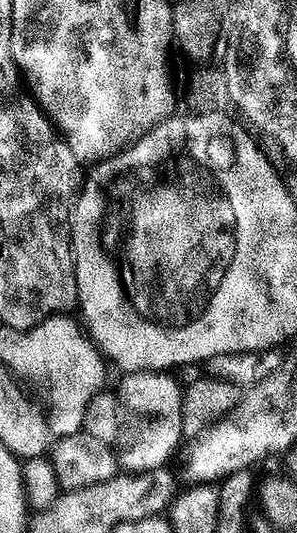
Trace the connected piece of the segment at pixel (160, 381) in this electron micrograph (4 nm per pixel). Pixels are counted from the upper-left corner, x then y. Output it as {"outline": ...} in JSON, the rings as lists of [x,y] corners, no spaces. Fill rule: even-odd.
{"outline":[[[131,371],[122,374],[121,384],[115,387],[117,409],[121,412],[121,434],[115,447],[115,456],[120,470],[125,473],[152,473],[162,470],[173,450],[183,438],[181,429],[182,384],[172,379],[165,371]]]}

